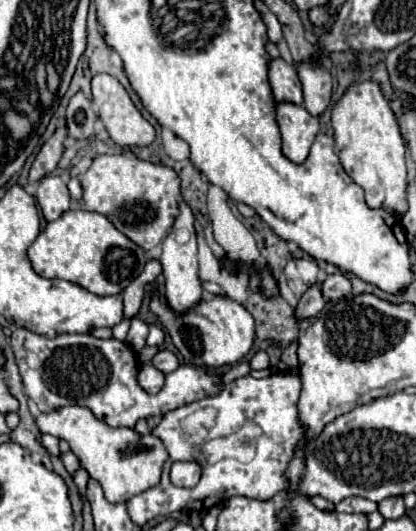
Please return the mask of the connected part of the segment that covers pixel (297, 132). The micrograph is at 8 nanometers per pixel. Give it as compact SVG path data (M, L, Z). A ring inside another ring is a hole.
M277 104L277 122L283 136L283 154L295 164L303 164L309 156L315 136L319 134L319 118L309 116L303 106Z

